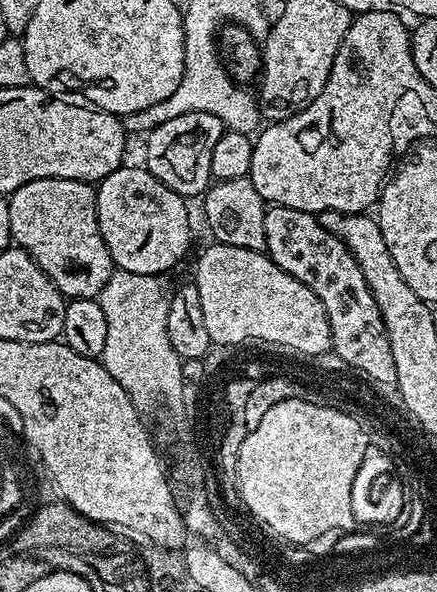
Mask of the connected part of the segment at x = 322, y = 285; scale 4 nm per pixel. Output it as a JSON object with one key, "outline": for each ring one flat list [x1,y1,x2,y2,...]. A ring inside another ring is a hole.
{"outline":[[286,206,269,207,264,214,264,233,266,255,283,272,310,289,318,302,326,300,326,296,332,294,332,286,338,286,338,276,362,277,362,270,347,246,337,236,330,234,330,230,323,228,313,213,290,210]]}

